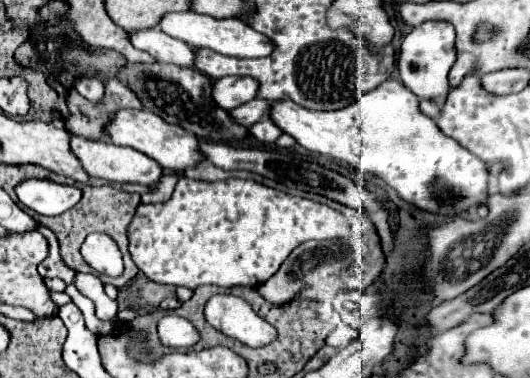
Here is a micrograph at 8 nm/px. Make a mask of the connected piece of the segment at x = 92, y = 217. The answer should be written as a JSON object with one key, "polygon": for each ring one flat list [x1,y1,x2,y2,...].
{"polygon":[[63,177,63,183,67,183,67,185,79,185,81,191,83,191,81,201,79,201,75,207,71,207,69,211,65,211,63,215,59,215,59,217,41,217,41,215,35,213,35,221,41,223,41,225,45,225,45,227,49,227,49,229,57,235,61,261,63,261,67,267,75,269,75,271,95,273,95,271,81,259,81,253,79,253,79,247,81,247,81,243,85,241,85,237,87,237,89,233,95,233,95,231,97,231,97,233,105,233,105,235,109,235,111,239,115,239,115,243,119,245,119,249,121,250,124,272,121,277,109,279,109,281,111,281,113,285,117,285,117,288,124,287,139,273,139,269,137,269,137,265,133,263,127,249,127,225,129,225,129,221,131,221,131,217,133,217,133,213,135,213,135,209,137,209,137,205,139,205,139,195,137,195,137,193,125,193,125,191,121,191,121,189,117,189,117,187,111,187,111,185,83,185,83,183,75,183,73,179,67,179,67,177]]}

